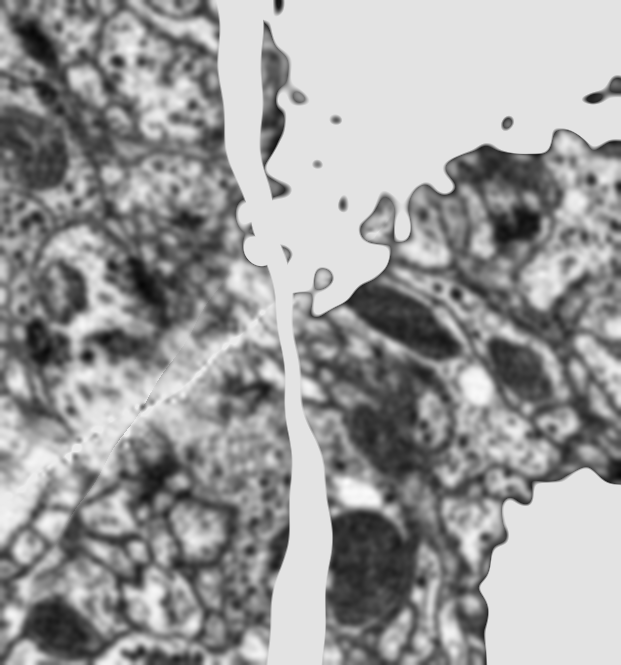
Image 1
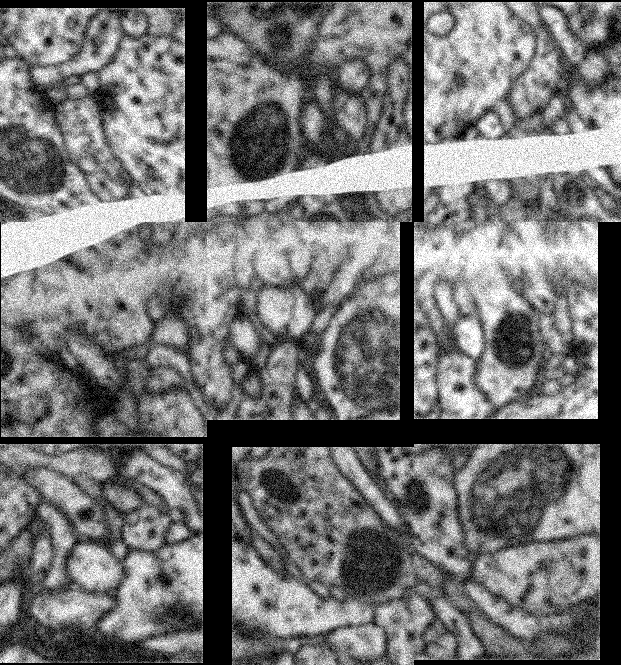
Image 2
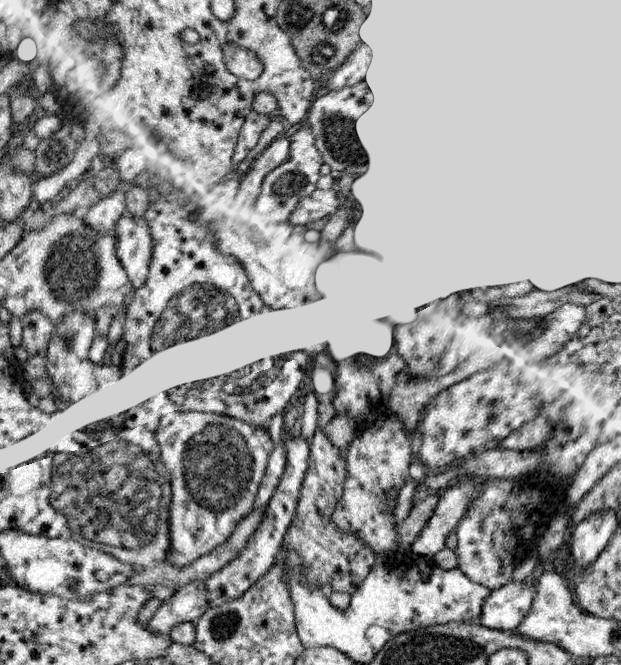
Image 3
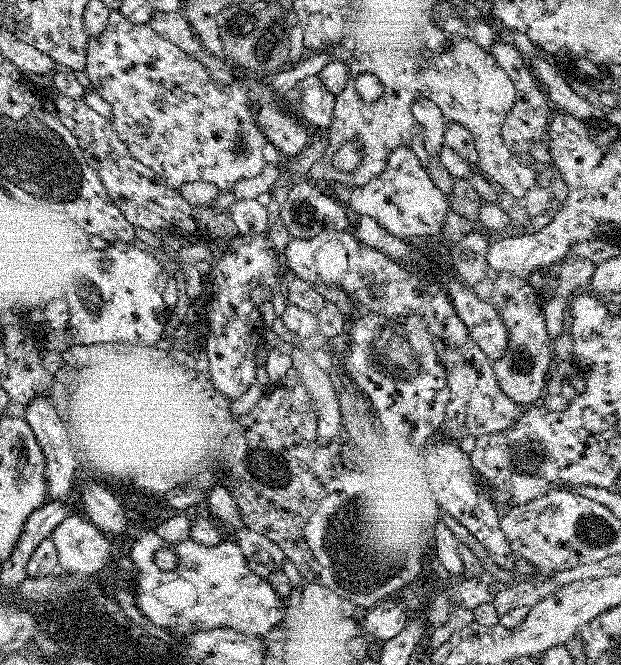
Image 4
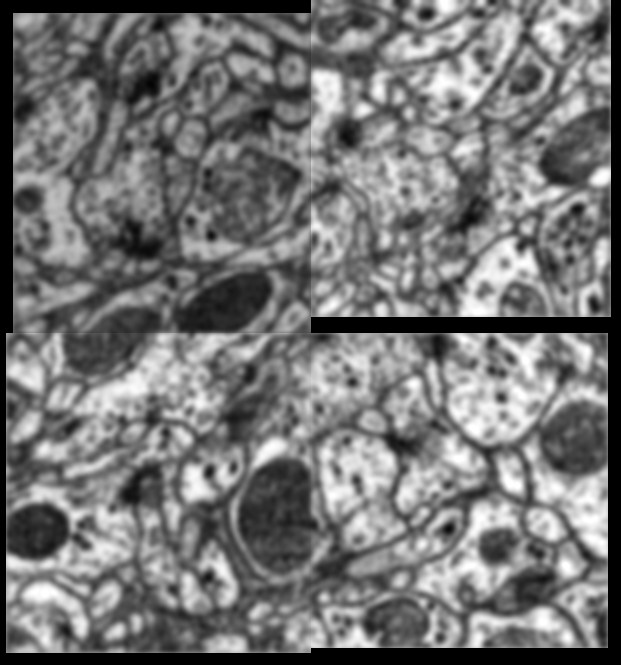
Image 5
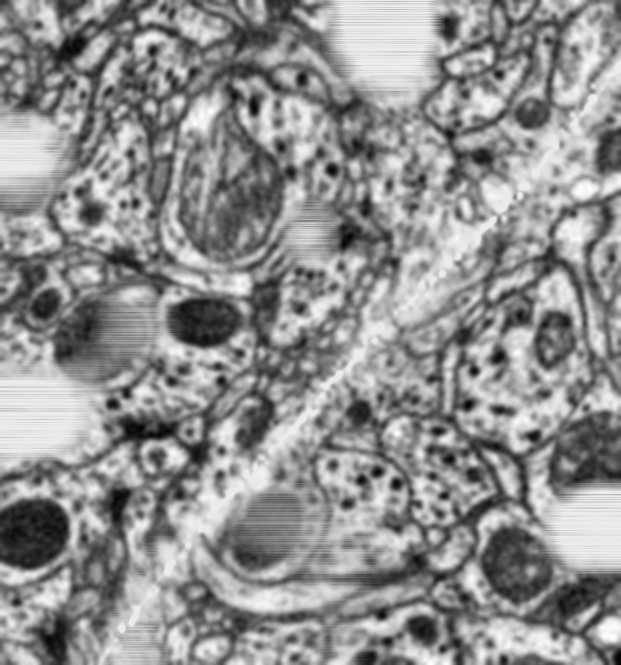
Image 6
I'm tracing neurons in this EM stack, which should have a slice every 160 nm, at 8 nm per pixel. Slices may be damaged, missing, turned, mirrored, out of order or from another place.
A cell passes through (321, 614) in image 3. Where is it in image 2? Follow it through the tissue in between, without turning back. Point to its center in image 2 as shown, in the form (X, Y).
(190, 583)

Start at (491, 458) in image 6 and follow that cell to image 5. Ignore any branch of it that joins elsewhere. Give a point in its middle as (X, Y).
(513, 472)

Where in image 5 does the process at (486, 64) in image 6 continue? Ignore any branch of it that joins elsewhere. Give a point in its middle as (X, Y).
(409, 48)

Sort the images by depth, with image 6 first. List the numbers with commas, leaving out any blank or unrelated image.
6, 5, 1, 4, 2, 3

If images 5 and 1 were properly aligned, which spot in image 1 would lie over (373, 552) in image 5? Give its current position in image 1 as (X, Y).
(184, 592)

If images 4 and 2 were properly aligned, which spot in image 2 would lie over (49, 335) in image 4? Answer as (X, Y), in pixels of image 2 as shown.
(47, 359)

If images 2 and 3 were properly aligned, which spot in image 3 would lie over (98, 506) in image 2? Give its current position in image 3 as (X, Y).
(542, 521)

